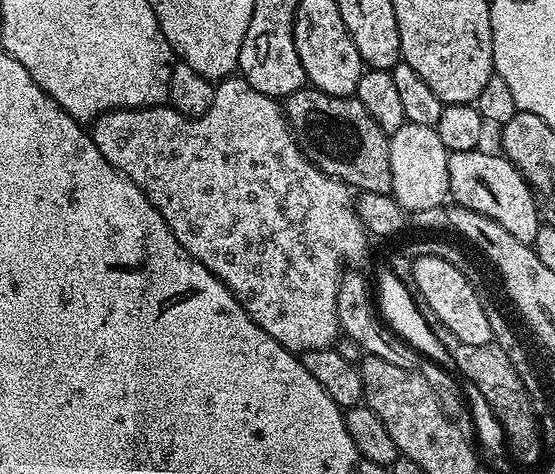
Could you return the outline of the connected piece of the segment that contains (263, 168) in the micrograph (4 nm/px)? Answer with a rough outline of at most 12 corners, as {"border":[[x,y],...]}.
{"border":[[241,75],[100,155],[295,355],[339,340],[356,193]]}

